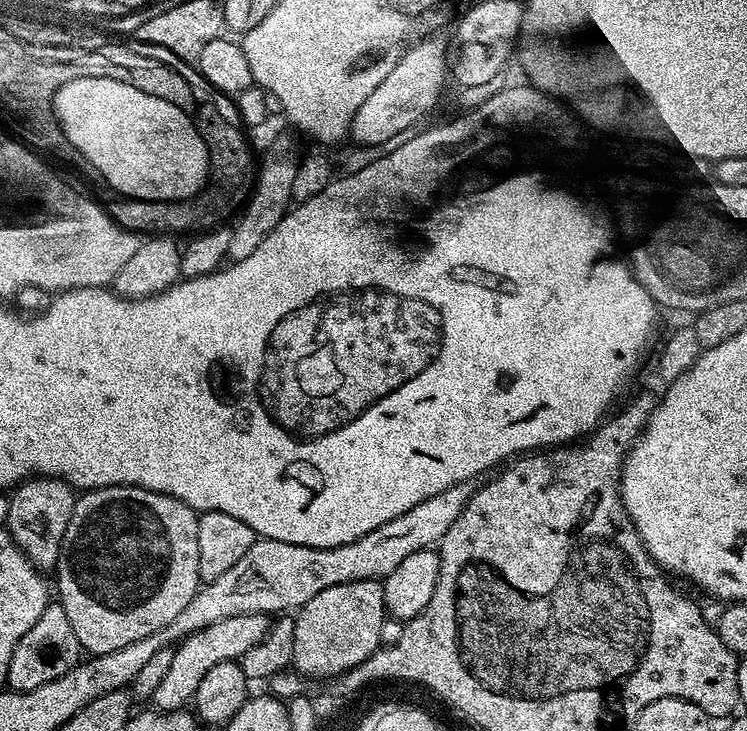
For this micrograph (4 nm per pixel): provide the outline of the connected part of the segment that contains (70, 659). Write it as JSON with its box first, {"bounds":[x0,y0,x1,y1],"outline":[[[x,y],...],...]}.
{"bounds":[7,602,82,692],"outline":[[[49,602],[46,610],[42,610],[42,618],[22,634],[20,641],[14,646],[14,654],[10,654],[7,687],[13,692],[33,692],[38,686],[46,686],[46,682],[54,682],[62,678],[70,669],[81,663],[82,649],[74,634],[74,626],[70,626],[70,618],[66,618],[66,610],[58,602]]]}

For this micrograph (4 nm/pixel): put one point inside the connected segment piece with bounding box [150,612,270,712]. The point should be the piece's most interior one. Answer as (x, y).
(227, 640)

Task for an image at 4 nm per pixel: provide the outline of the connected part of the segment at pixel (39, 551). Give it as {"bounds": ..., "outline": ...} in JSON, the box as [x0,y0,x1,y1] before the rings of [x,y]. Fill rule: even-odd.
{"bounds":[6,476,76,570],"outline":[[[55,476],[29,478],[11,489],[6,527],[14,543],[25,552],[35,568],[52,570],[59,564],[60,543],[66,534],[66,522],[70,522],[76,497],[72,485]]]}

